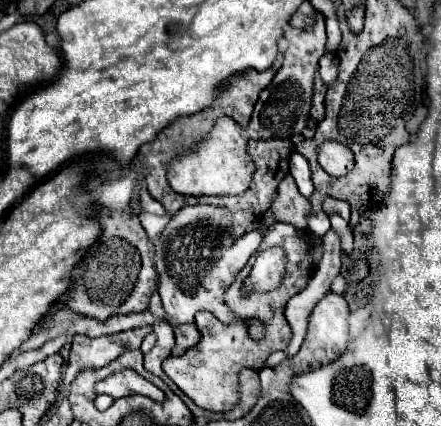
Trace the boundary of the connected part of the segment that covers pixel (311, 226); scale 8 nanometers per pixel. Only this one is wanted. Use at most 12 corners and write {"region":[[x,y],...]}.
{"region":[[324,210],[310,212],[308,230],[322,238],[330,230]]}

